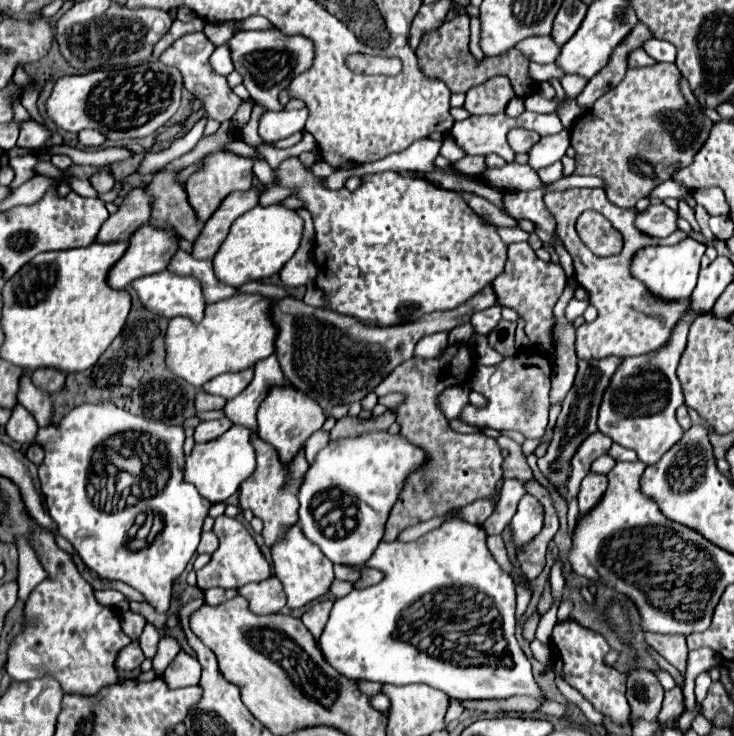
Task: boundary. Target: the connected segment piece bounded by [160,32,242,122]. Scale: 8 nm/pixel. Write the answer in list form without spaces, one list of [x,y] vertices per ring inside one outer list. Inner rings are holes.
[[[192,32],[192,34],[186,34],[182,38],[178,38],[172,46],[168,46],[162,56],[160,56],[160,62],[162,64],[168,64],[168,66],[176,66],[180,72],[182,72],[182,78],[184,78],[184,86],[186,90],[202,102],[204,110],[206,110],[206,116],[212,118],[212,120],[218,120],[218,122],[228,122],[236,108],[240,106],[240,98],[230,90],[228,82],[224,76],[216,74],[210,66],[210,54],[214,52],[214,44],[202,34],[202,32]]]

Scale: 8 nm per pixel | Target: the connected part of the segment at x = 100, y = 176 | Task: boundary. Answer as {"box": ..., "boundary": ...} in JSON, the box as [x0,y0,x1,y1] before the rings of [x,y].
{"box":[88,170,114,194],"boundary":[[[98,170],[98,172],[96,172],[94,176],[90,176],[88,180],[90,180],[90,184],[94,186],[94,190],[96,190],[98,194],[110,192],[110,190],[114,188],[114,178],[112,178],[112,174],[106,172],[106,170]]]}

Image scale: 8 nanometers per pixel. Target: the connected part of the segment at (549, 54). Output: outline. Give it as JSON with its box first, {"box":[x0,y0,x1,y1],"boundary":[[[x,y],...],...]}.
{"box":[518,36,560,64],"boundary":[[[552,36],[522,40],[522,44],[518,44],[518,50],[538,64],[552,64],[560,56],[560,46],[552,40]]]}

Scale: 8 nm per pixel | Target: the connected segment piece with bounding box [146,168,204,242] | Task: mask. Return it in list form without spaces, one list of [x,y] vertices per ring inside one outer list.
[[[180,168],[168,172],[158,172],[152,182],[148,184],[148,194],[154,198],[152,206],[152,218],[160,224],[166,224],[168,228],[176,230],[182,238],[188,242],[194,242],[198,234],[202,232],[204,224],[196,218],[184,184],[178,180]]]

